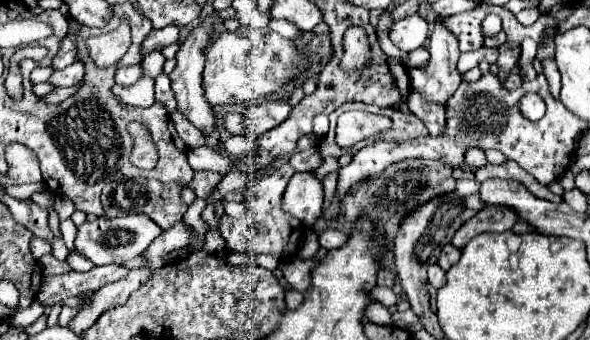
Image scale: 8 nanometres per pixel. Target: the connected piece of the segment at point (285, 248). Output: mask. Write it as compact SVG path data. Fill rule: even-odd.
M284 163L267 178L248 185L243 194L244 202L251 214L243 218L231 218L227 214L219 220L219 232L227 242L227 250L233 252L255 252L255 254L273 254L277 258L289 258L299 248L299 222L293 220L282 209L283 190L295 170L289 163Z

